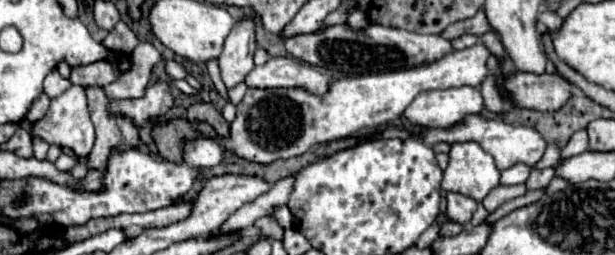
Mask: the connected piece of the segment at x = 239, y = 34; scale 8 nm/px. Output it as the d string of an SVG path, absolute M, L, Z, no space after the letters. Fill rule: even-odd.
M242 17L230 35L226 37L224 51L220 55L220 73L226 87L234 87L244 81L244 77L254 67L254 53L258 49L256 45L256 23L254 17Z

